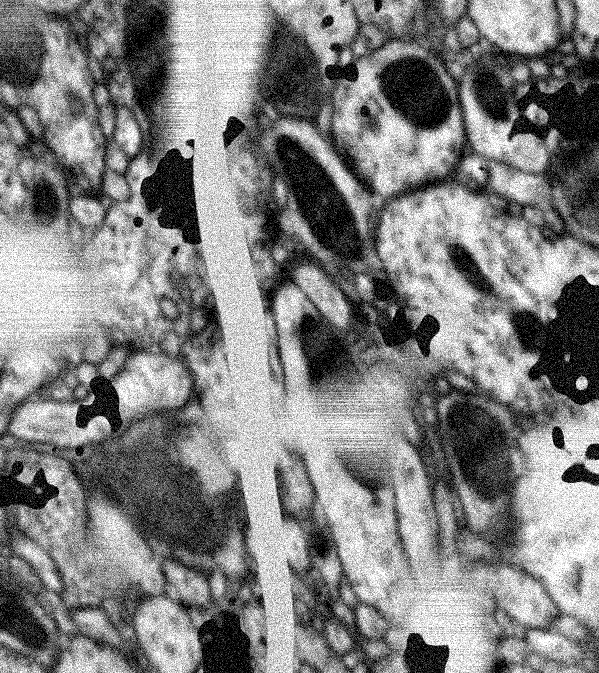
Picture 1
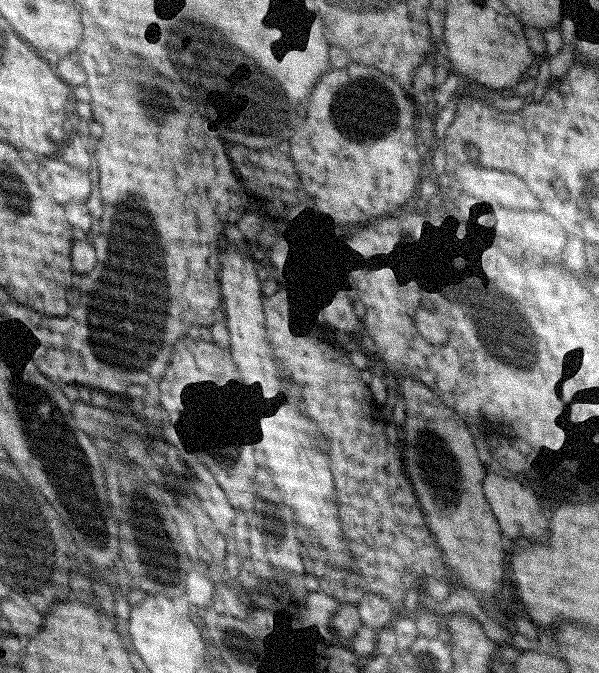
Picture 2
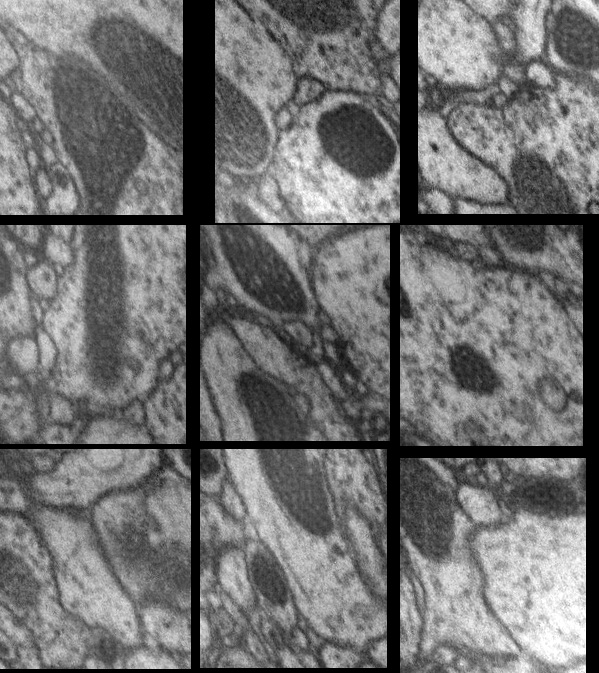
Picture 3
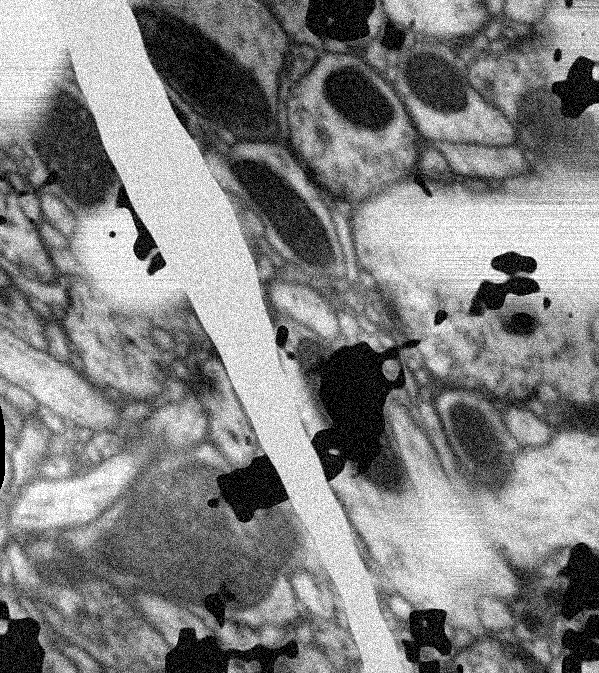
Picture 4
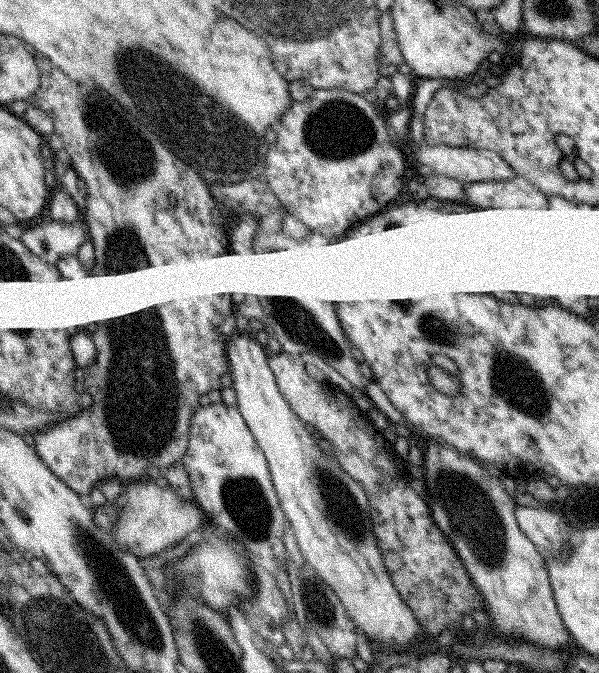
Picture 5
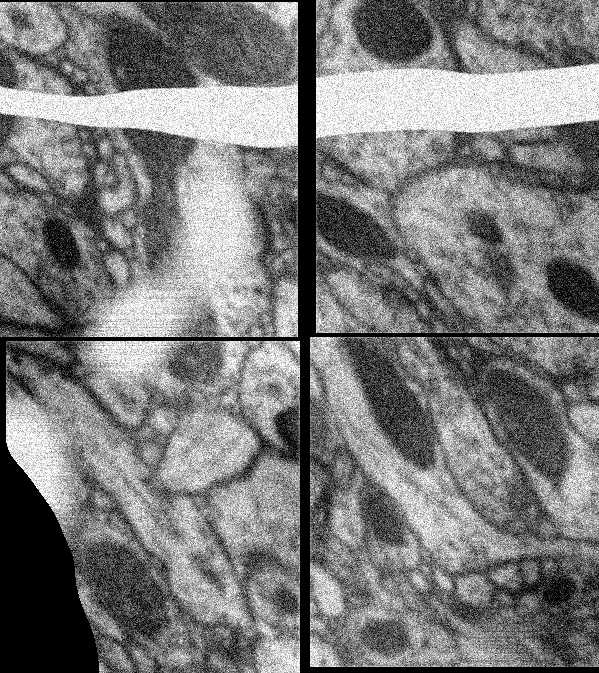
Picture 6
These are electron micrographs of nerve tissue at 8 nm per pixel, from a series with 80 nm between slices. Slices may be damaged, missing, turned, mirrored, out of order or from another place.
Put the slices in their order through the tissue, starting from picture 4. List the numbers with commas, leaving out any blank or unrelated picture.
4, 1, 3, 6, 5, 2

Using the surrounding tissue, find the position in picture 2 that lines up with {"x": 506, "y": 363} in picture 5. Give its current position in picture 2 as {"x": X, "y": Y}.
{"x": 496, "y": 315}

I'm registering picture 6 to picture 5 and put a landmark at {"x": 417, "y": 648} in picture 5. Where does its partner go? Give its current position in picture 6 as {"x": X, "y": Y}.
{"x": 485, "y": 552}

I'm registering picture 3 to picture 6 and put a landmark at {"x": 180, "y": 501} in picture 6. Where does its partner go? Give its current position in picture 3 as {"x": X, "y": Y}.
{"x": 78, "y": 510}

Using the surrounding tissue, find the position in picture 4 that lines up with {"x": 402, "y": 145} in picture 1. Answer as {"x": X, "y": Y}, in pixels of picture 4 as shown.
{"x": 360, "y": 156}

